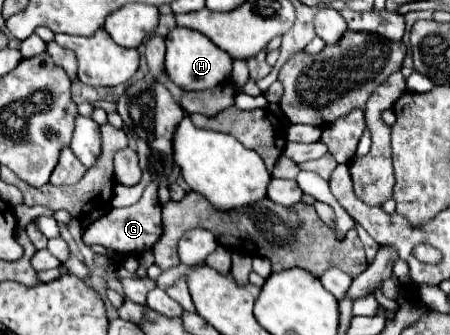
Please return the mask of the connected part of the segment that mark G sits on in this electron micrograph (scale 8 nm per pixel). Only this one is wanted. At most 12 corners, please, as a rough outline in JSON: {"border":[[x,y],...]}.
{"border":[[158,185],[136,205],[110,209],[84,243],[142,257],[162,235]]}

